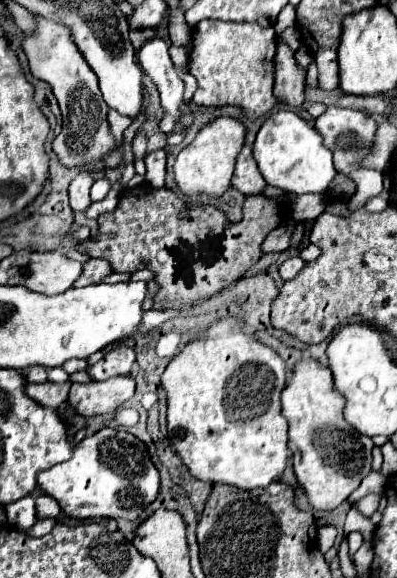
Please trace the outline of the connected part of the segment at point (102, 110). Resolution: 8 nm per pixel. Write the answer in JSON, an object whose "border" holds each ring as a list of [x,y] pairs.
{"border":[[[38,16],[36,24],[38,24],[36,34],[24,38],[24,50],[30,60],[30,72],[52,86],[64,118],[62,130],[52,142],[52,150],[56,152],[60,164],[68,168],[78,168],[98,162],[116,148],[112,134],[108,134],[108,106],[98,88],[98,78],[78,52],[76,44],[70,38],[68,28]]]}

